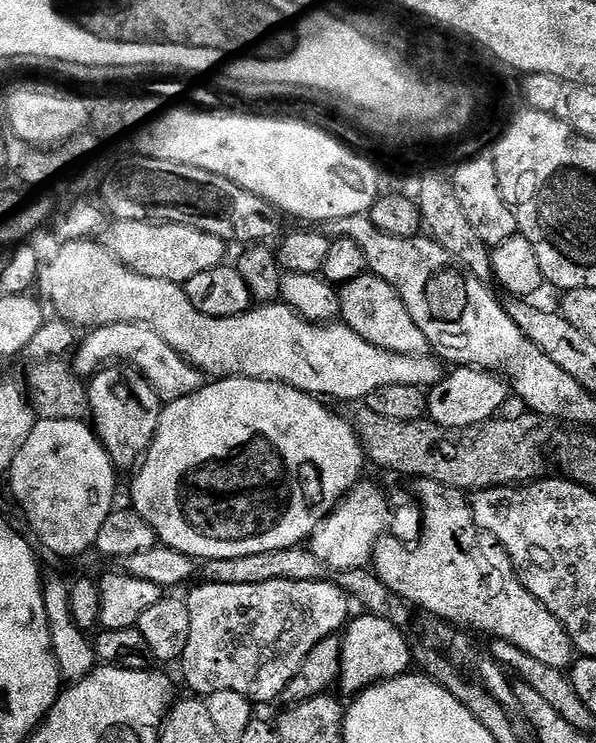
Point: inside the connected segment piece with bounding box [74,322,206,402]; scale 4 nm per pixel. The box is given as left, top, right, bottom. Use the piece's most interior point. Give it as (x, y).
(171, 375)

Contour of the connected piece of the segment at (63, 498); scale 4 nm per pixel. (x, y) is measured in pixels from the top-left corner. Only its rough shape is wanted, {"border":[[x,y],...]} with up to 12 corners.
{"border":[[37,419],[12,492],[56,556],[96,546],[118,469],[85,421]]}

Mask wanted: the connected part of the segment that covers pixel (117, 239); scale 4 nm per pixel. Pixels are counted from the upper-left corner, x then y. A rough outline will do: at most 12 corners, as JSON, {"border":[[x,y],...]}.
{"border":[[122,220],[106,247],[130,270],[182,286],[229,245],[190,226]]}

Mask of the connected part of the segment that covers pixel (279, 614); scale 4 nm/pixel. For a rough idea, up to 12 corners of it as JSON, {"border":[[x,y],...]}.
{"border":[[328,578],[200,582],[189,693],[279,701],[350,620]]}

